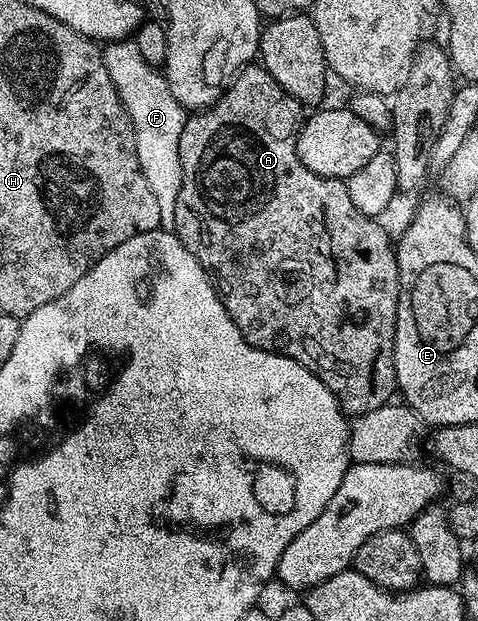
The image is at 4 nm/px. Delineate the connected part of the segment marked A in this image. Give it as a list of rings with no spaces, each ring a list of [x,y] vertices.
[[[263,65],[244,67],[228,85],[224,96],[211,107],[197,110],[184,120],[182,141],[178,141],[178,153],[182,157],[182,189],[178,189],[178,205],[174,205],[174,233],[198,257],[202,269],[207,271],[212,286],[220,300],[224,302],[226,313],[238,325],[242,337],[250,345],[263,351],[277,351],[297,359],[301,365],[308,367],[334,393],[340,403],[340,410],[349,416],[365,415],[374,409],[385,406],[388,399],[397,390],[394,373],[394,329],[396,328],[396,301],[398,299],[398,265],[396,264],[396,248],[393,240],[388,240],[388,231],[373,216],[358,213],[354,201],[350,201],[350,193],[345,180],[322,177],[318,173],[310,173],[306,165],[298,157],[296,138],[302,122],[302,104],[270,73]]]

